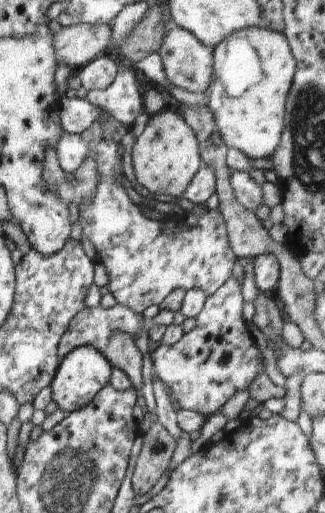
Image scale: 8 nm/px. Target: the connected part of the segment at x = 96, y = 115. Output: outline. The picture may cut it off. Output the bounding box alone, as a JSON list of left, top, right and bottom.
[60,95,102,134]

